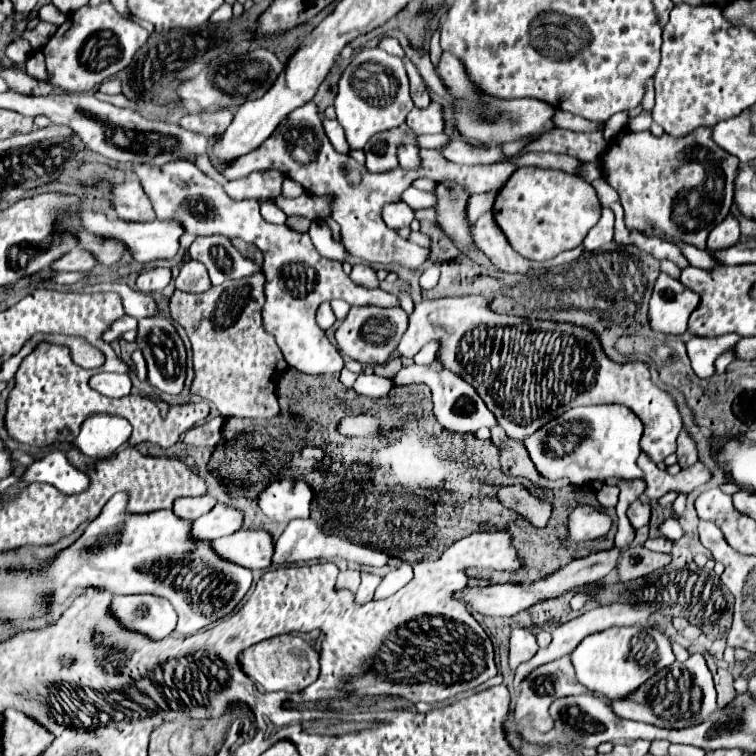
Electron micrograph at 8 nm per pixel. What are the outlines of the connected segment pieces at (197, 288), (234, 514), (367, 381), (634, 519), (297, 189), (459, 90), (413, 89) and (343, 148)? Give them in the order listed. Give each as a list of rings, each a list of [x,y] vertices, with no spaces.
[[[188,261],[182,265],[180,275],[176,277],[176,287],[182,291],[190,291],[190,293],[200,293],[212,287],[210,277],[206,267],[200,261]]]
[[[218,503],[212,511],[192,523],[190,537],[194,541],[214,541],[238,531],[242,525],[242,511]]]
[[[360,373],[360,377],[354,383],[354,391],[358,395],[364,397],[372,397],[372,399],[382,399],[388,395],[388,391],[394,387],[394,383],[388,377],[380,377],[380,375],[364,375]]]
[[[636,499],[628,507],[628,519],[630,519],[634,529],[640,529],[640,527],[648,525],[648,521],[650,521],[650,503],[644,501],[644,499]]]
[[[284,179],[282,185],[282,197],[300,197],[304,193],[304,187],[300,183],[296,183],[294,179]]]
[[[442,53],[440,59],[440,77],[444,81],[444,85],[450,89],[450,93],[456,97],[456,125],[460,135],[464,135],[466,141],[474,143],[474,145],[504,145],[510,141],[516,141],[524,135],[530,133],[542,133],[542,131],[550,131],[554,129],[552,123],[552,115],[554,115],[554,107],[538,101],[538,99],[512,99],[512,101],[500,101],[500,99],[490,99],[486,95],[480,95],[472,83],[466,79],[466,71],[462,67],[462,63],[450,55],[450,53]]]
[[[404,57],[404,65],[406,65],[406,71],[408,71],[408,79],[410,79],[410,93],[412,93],[412,99],[414,99],[414,105],[424,109],[430,105],[430,95],[428,95],[428,87],[424,83],[424,79],[420,77],[420,73],[416,71],[416,65]]]
[[[324,119],[324,129],[326,129],[326,135],[328,135],[328,139],[332,141],[334,149],[340,151],[340,153],[348,153],[348,143],[346,143],[342,125],[340,125],[336,119],[334,119],[334,121]]]

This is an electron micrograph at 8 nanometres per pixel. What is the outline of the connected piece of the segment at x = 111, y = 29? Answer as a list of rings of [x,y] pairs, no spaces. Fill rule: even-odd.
[[[110,1],[100,3],[98,7],[80,7],[68,17],[64,25],[58,27],[54,37],[42,49],[46,55],[46,69],[50,75],[48,81],[70,93],[90,91],[92,87],[98,87],[104,79],[124,69],[134,59],[136,51],[146,43],[146,39],[148,31],[132,19],[122,17]],[[99,30],[100,39],[104,39],[104,49],[108,43],[112,43],[112,39],[120,39],[120,49],[92,49],[92,34]]]

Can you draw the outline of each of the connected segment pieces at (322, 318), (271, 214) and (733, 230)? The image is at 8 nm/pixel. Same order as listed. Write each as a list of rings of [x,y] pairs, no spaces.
[[[322,303],[320,307],[318,307],[318,315],[316,315],[316,323],[320,325],[320,329],[328,329],[328,327],[332,327],[334,325],[334,321],[336,321],[336,317],[334,317],[334,313],[332,313],[332,309],[330,309],[330,303]]]
[[[266,201],[260,205],[260,211],[262,211],[262,217],[270,223],[286,223],[286,213],[274,203],[274,201]]]
[[[728,215],[720,225],[716,225],[716,229],[712,229],[712,233],[708,235],[708,249],[710,251],[722,251],[728,249],[732,245],[736,245],[740,241],[740,227],[738,221]]]

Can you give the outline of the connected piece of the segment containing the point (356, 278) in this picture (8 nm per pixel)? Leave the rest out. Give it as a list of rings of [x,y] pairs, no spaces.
[[[354,265],[352,273],[350,273],[350,279],[354,283],[366,283],[366,287],[378,287],[380,285],[374,269],[368,267],[368,265]]]

